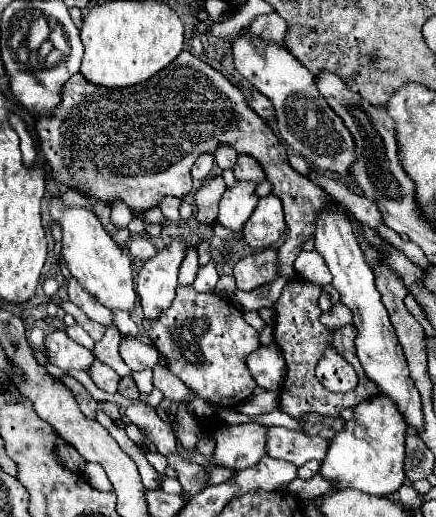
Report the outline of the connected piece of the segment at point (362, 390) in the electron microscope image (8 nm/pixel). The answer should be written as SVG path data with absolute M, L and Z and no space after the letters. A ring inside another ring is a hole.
M291 281L285 285L279 301L275 303L275 343L279 343L285 361L287 361L287 377L281 389L281 397L279 397L279 409L285 411L287 415L299 419L305 413L321 413L321 415L329 415L329 417L339 417L339 413L347 407L357 405L363 399L369 399L371 395L377 395L379 389L377 385L365 377L363 367L359 365L357 353L355 353L355 335L357 329L353 325L345 325L339 331L329 333L321 321L321 309L319 309L319 295L321 291L319 285L315 283L307 283L307 281ZM327 343L333 343L341 355L353 365L353 369L359 375L359 385L355 391L351 393L331 393L327 391L319 379L315 377L315 365L319 361L319 357L323 355L323 349L327 347Z

